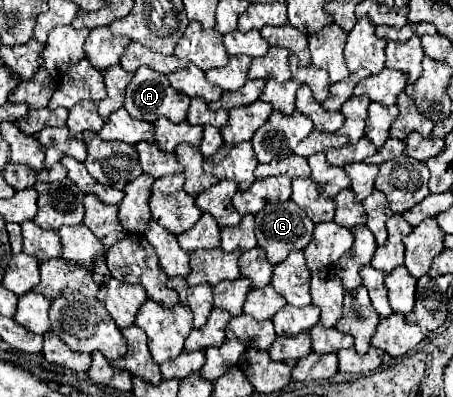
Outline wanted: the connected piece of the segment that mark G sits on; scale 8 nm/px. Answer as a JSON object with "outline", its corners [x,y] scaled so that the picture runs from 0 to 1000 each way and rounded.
{"outline":[[[645,504],[592,514],[565,539],[570,620],[587,630],[592,655],[614,665],[645,630],[671,630],[689,599],[693,559]]]}

